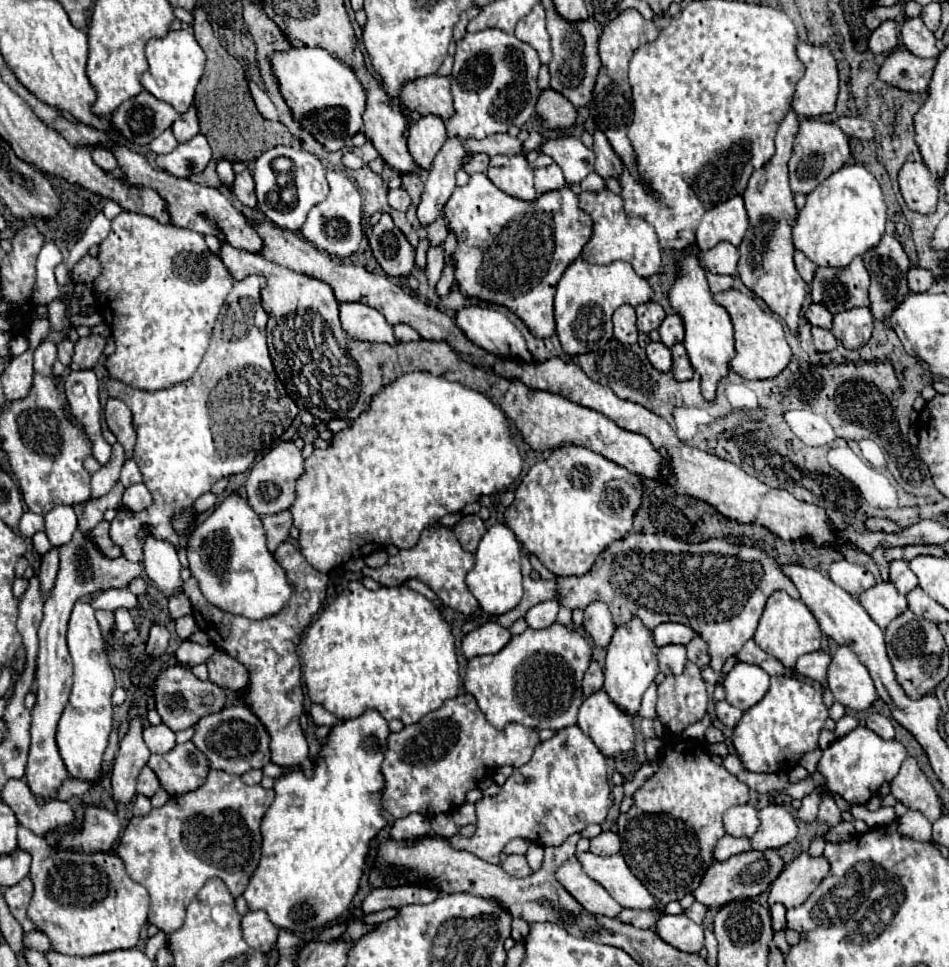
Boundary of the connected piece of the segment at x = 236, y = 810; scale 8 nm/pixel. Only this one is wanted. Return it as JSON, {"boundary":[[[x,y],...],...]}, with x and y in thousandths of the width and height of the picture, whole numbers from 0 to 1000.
{"boundary":[[[221,795],[217,810],[207,818],[181,824],[169,837],[160,837],[156,843],[139,845],[126,866],[122,876],[124,886],[131,890],[137,909],[152,915],[158,923],[158,944],[156,952],[162,954],[173,965],[183,965],[194,954],[194,944],[198,934],[223,907],[232,907],[247,928],[255,926],[274,888],[274,849],[278,839],[289,828],[289,818],[280,818],[276,812],[259,812],[251,801],[240,801],[236,797]]]}

